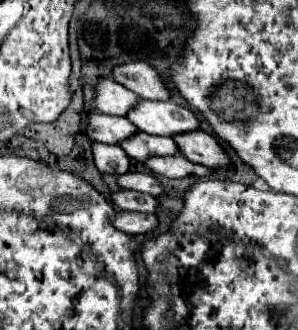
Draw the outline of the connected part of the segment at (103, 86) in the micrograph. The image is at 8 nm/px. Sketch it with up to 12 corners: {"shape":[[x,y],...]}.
{"shape":[[111,78],[95,86],[95,110],[125,116],[139,96]]}

